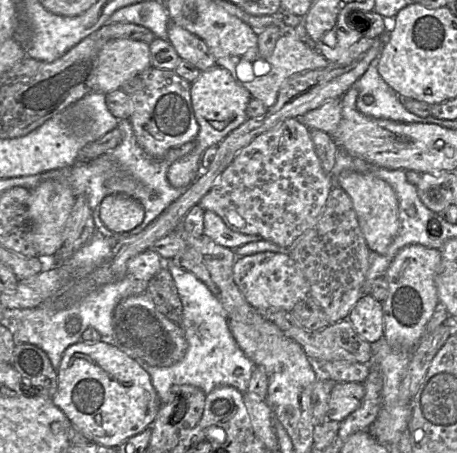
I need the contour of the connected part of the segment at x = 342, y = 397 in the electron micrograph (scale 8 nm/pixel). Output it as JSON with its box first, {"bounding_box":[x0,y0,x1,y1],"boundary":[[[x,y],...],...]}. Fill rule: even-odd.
{"bounding_box":[327,383,365,423],"boundary":[[[332,383],[328,401],[327,418],[341,423],[360,406],[364,395],[365,389],[361,383]]]}

